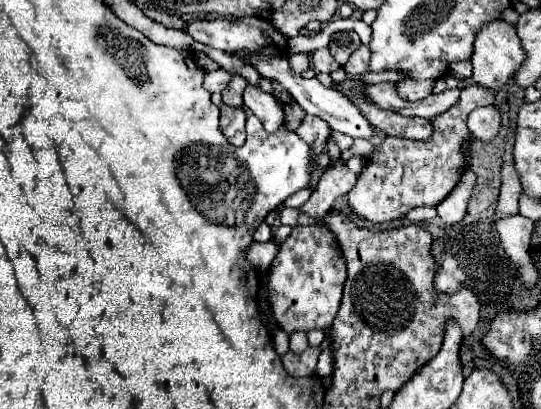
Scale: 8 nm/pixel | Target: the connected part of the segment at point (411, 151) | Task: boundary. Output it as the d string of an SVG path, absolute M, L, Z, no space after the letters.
M482 86L462 88L460 100L446 112L432 118L432 136L428 140L406 140L386 136L382 144L368 156L364 168L358 174L356 186L348 192L352 210L374 224L388 222L404 216L418 206L438 206L458 184L462 168L466 166L464 146L470 142L470 130L466 126L468 114L478 106L494 104L494 92Z

